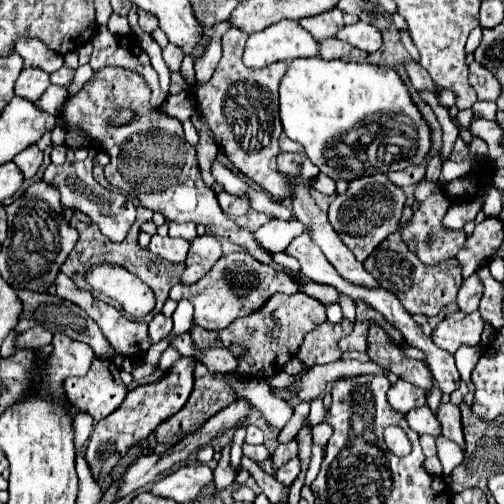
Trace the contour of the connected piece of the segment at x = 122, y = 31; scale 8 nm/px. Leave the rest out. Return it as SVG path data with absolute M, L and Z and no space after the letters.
M112 14L110 20L107 22L107 28L113 34L124 36L130 33L131 29L127 20L127 17L118 16L117 14Z

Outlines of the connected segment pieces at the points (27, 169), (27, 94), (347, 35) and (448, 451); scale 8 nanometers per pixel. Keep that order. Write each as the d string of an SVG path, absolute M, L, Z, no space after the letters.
M30 146L22 150L18 156L14 156L14 164L18 164L26 178L32 178L42 164L42 152L38 150L38 146Z
M24 68L16 80L14 92L22 98L36 102L46 92L48 86L50 86L50 74L48 72L44 72L42 68Z
M356 22L350 26L344 26L342 32L338 32L340 40L346 40L348 44L352 44L354 48L360 48L368 54L378 52L382 46L382 34L376 26L368 24L368 22Z
M443 436L436 438L436 446L438 446L438 458L440 458L440 462L442 462L444 474L450 474L465 458L464 450L455 442Z

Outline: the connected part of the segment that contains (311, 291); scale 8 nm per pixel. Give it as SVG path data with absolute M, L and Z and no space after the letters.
M302 280L302 292L306 292L308 296L314 296L316 300L320 300L322 304L330 304L330 302L338 302L338 292L336 288L330 288L326 284L314 284L310 280Z

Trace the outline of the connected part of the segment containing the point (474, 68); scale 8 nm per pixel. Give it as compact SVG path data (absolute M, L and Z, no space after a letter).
M478 62L470 64L470 84L474 86L478 100L498 100L500 84L492 72L486 72Z

